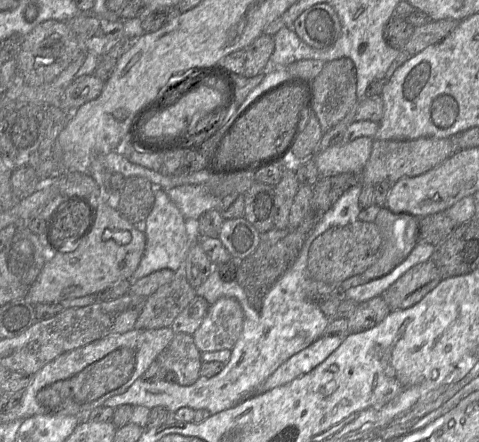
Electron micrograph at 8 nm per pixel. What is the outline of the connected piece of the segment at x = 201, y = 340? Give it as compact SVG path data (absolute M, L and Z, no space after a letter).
M221 297L209 305L201 325L192 335L194 344L200 352L231 350L242 332L243 323L241 304L234 298Z

